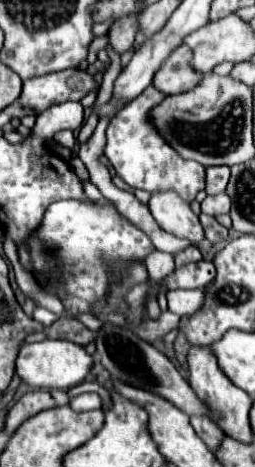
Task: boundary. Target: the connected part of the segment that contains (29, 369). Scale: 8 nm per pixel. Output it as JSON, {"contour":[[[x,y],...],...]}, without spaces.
{"contour":[[[42,340],[42,342],[24,342],[16,358],[16,374],[22,382],[34,388],[62,388],[68,390],[80,384],[92,368],[92,356],[78,344],[68,340]]]}

